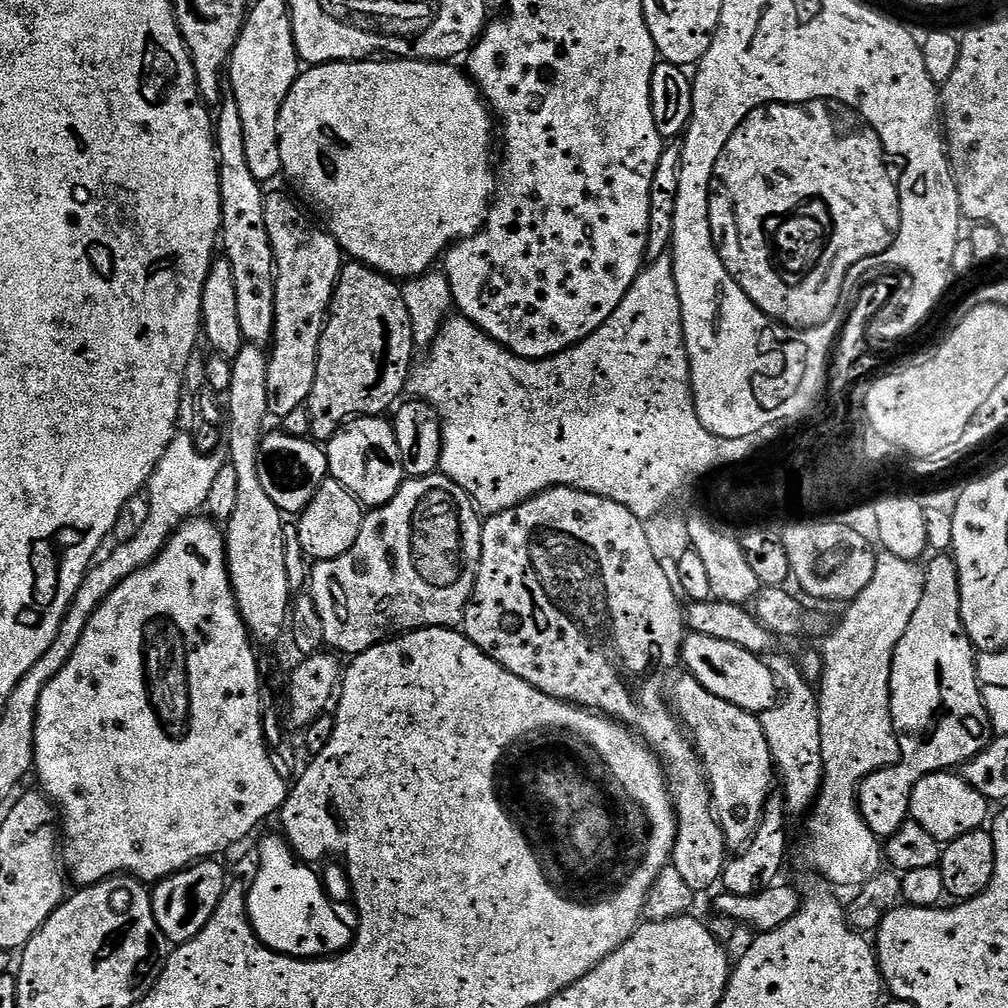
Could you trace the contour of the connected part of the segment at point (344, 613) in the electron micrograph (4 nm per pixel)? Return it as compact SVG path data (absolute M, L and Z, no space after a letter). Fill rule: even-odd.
M414 476L405 479L404 485L398 490L398 494L394 494L394 498L390 498L390 502L380 508L371 509L365 515L362 530L358 530L358 542L354 542L354 546L350 546L346 554L311 565L310 595L322 617L322 627L326 630L324 642L329 649L351 658L370 650L375 644L382 644L385 640L405 632L415 632L417 628L457 627L457 617L455 620L452 616L439 616L440 607L445 604L448 608L467 609L480 574L470 574L468 580L462 580L462 574L480 572L480 568L456 568L456 560L460 560L460 556L454 556L454 582L446 586L432 584L418 570L414 542L416 538L412 536L412 530L416 528L416 514L424 506L422 502L426 502L434 492L444 492L450 498L450 502L438 504L436 508L438 518L440 512L446 512L446 522L450 524L450 506L452 502L456 502L456 508L460 512L460 516L456 518L456 530L460 530L460 526L466 526L466 522L482 522L481 513L466 494L466 490L462 490L462 486L455 484L448 476Z

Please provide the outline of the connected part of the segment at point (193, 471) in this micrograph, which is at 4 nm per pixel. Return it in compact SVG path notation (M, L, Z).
M178 434L170 442L166 454L158 462L154 474L148 479L146 485L146 495L149 500L149 510L146 519L140 529L125 544L117 543L112 549L113 552L108 557L93 563L89 568L87 576L84 577L88 586L96 580L100 572L106 570L106 576L112 578L114 574L122 572L122 578L106 590L107 596L115 590L130 574L134 574L140 568L145 568L150 561L155 560L157 554L168 545L168 540L172 537L177 528L185 520L193 519L196 512L203 509L207 499L214 487L214 478L226 464L225 457L220 454L204 455L196 449L195 442L191 435Z

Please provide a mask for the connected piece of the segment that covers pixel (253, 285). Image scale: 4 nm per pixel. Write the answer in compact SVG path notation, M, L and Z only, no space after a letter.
M225 94L220 99L218 111L214 116L216 133L216 159L220 162L218 170L218 186L220 187L220 236L222 252L230 262L230 270L234 270L234 290L238 293L238 326L242 326L242 334L249 344L264 346L272 339L274 330L274 286L276 285L276 259L270 246L270 236L266 230L266 212L264 210L265 189L261 181L250 174L250 166L246 163L246 138L242 134L242 114L238 114L238 102Z

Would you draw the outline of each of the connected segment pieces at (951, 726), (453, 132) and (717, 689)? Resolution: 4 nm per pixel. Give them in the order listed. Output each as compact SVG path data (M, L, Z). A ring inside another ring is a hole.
M951 555L936 556L923 569L924 589L922 602L902 634L902 642L894 650L890 690L892 691L892 723L897 726L912 724L912 736L904 736L900 741L900 763L892 768L883 768L870 774L856 791L856 801L860 807L866 826L881 838L898 834L898 830L908 821L910 794L922 777L932 772L942 772L963 766L978 755L994 739L992 723L986 714L982 685L976 679L977 649L972 646L972 639L964 628L960 617L960 575L958 566Z
M369 58L366 60L343 60L337 64L317 64L315 66L308 66L301 71L300 75L296 77L294 86L290 90L290 94L286 94L286 102L282 102L280 107L280 113L276 119L276 125L278 126L278 138L280 139L280 157L282 158L282 172L288 180L293 184L294 187L300 191L299 199L303 201L309 209L313 208L322 219L325 220L323 223L326 225L327 231L332 233L332 237L340 243L341 249L345 253L348 252L353 261L367 264L370 268L375 268L376 271L384 273L386 276L393 278L411 278L423 275L433 267L432 264L441 259L442 254L447 253L448 249L453 244L467 240L469 236L476 235L481 228L484 227L484 221L488 214L490 207L490 201L496 190L497 177L494 175L494 168L488 165L488 155L492 152L492 124L494 125L494 116L490 111L487 104L482 100L476 104L476 100L460 100L458 94L460 92L460 84L464 84L465 80L460 80L461 69L452 62L433 62L431 60L402 60L399 58Z
M695 634L685 635L682 664L697 682L710 690L710 694L718 694L718 698L726 698L726 702L734 702L734 706L747 712L759 714L770 710L778 699L778 685L767 663L757 653L737 644Z

